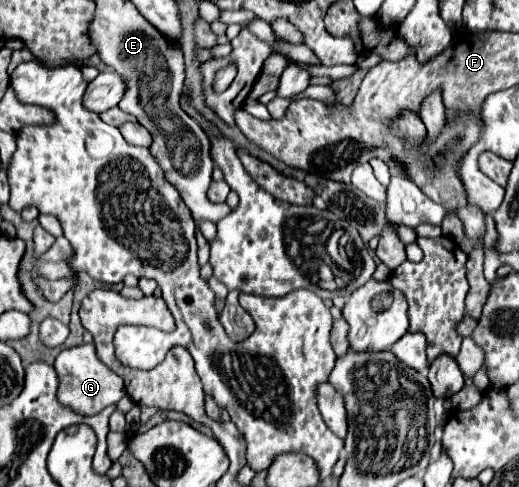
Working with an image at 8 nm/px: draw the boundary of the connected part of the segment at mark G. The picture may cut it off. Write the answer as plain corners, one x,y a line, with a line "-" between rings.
83,344
83,346
63,350
55,360
55,372
59,378
57,400
63,406
75,410
77,414
83,414
83,416
97,414
109,404
115,404
119,398
125,396
123,380
115,372
111,372
103,362
99,362
93,344

